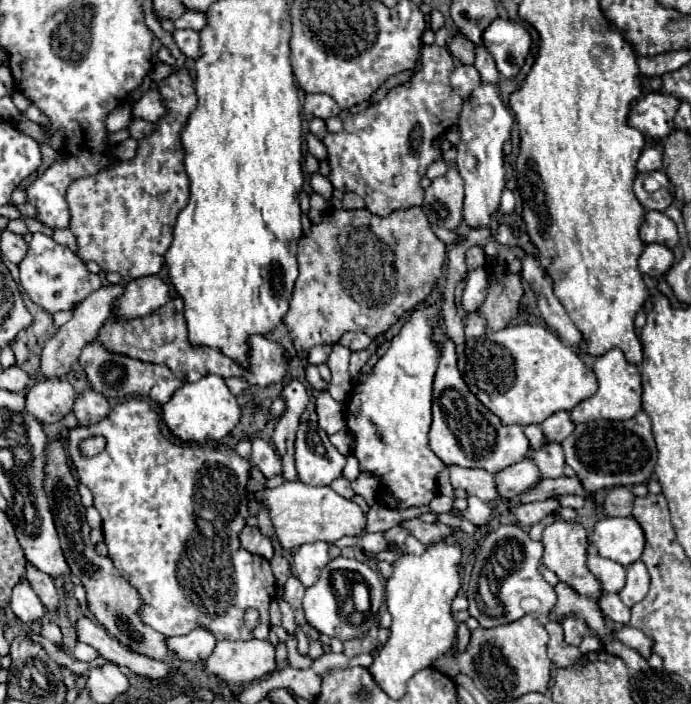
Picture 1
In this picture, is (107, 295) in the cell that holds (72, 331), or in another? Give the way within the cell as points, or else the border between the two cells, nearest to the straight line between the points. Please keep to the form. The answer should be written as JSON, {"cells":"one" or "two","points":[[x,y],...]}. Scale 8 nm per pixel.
{"cells":"one","points":[[93,316]]}

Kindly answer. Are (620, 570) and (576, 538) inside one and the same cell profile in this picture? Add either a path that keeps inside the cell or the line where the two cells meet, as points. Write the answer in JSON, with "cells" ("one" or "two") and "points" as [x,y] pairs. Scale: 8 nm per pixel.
{"cells":"two","points":[[589,552],[587,554],[588,569],[592,571],[592,573],[596,575],[598,579],[600,579],[601,586],[603,586],[604,591],[606,593]]}

